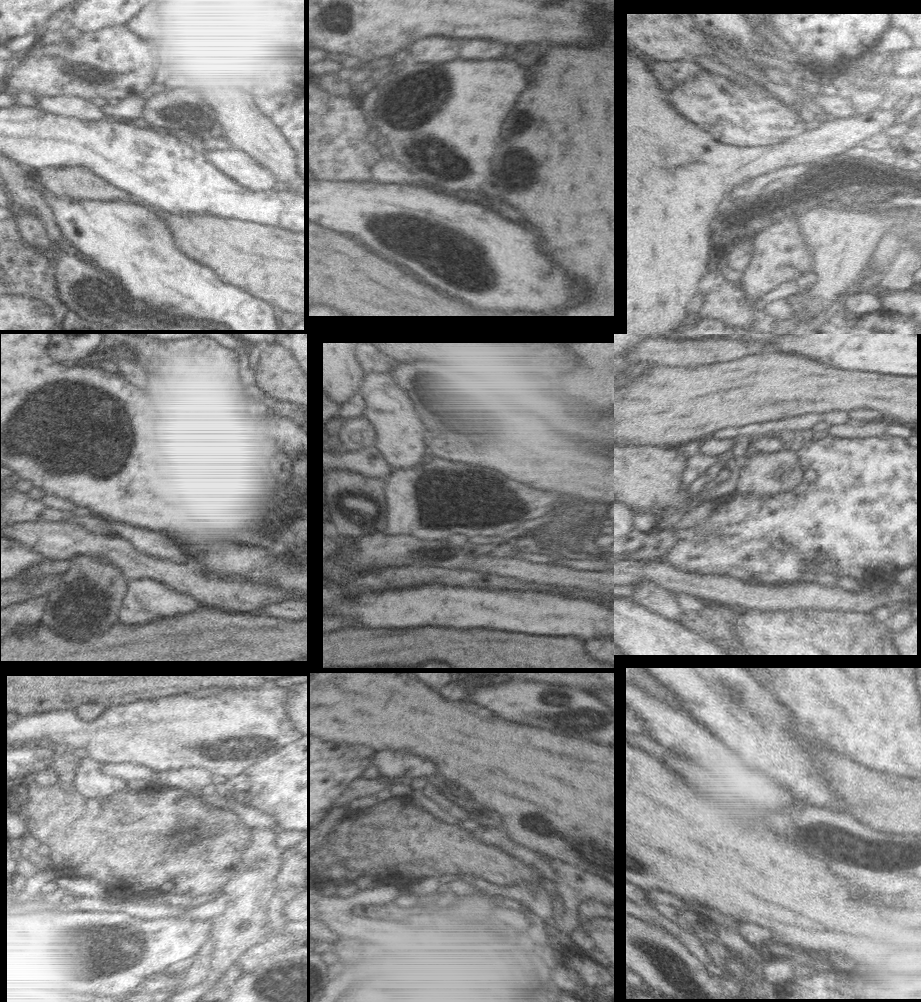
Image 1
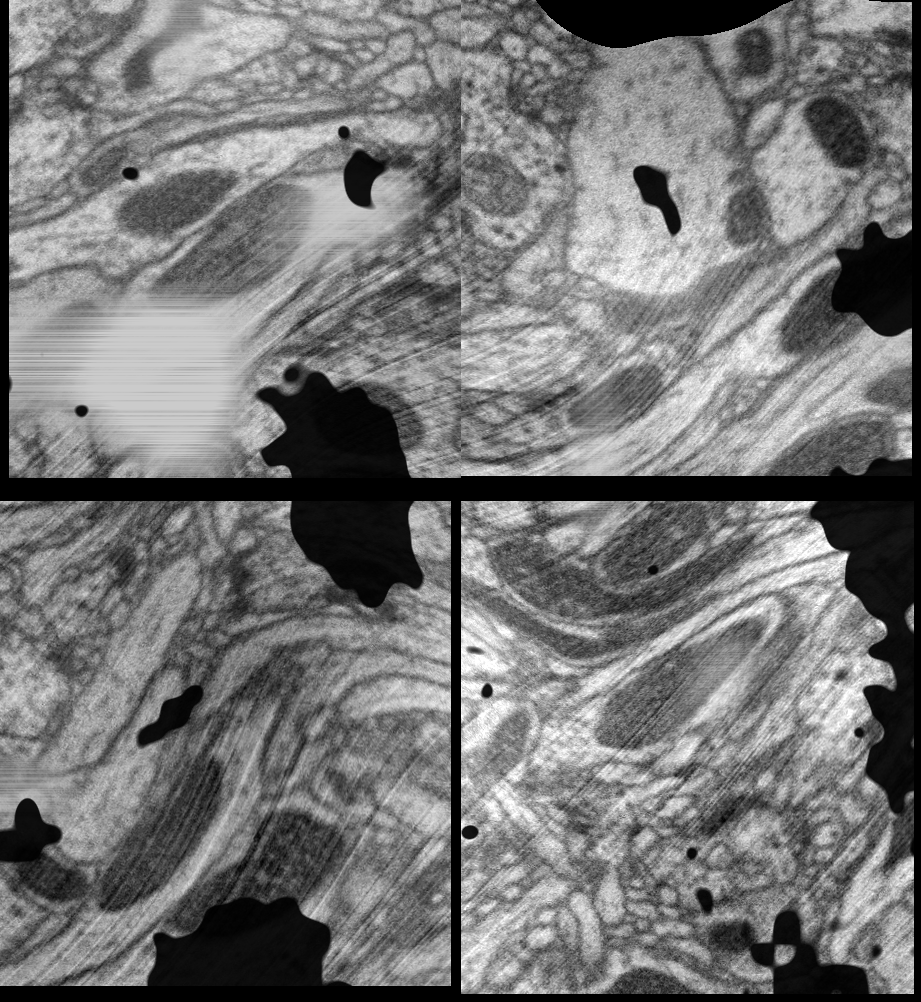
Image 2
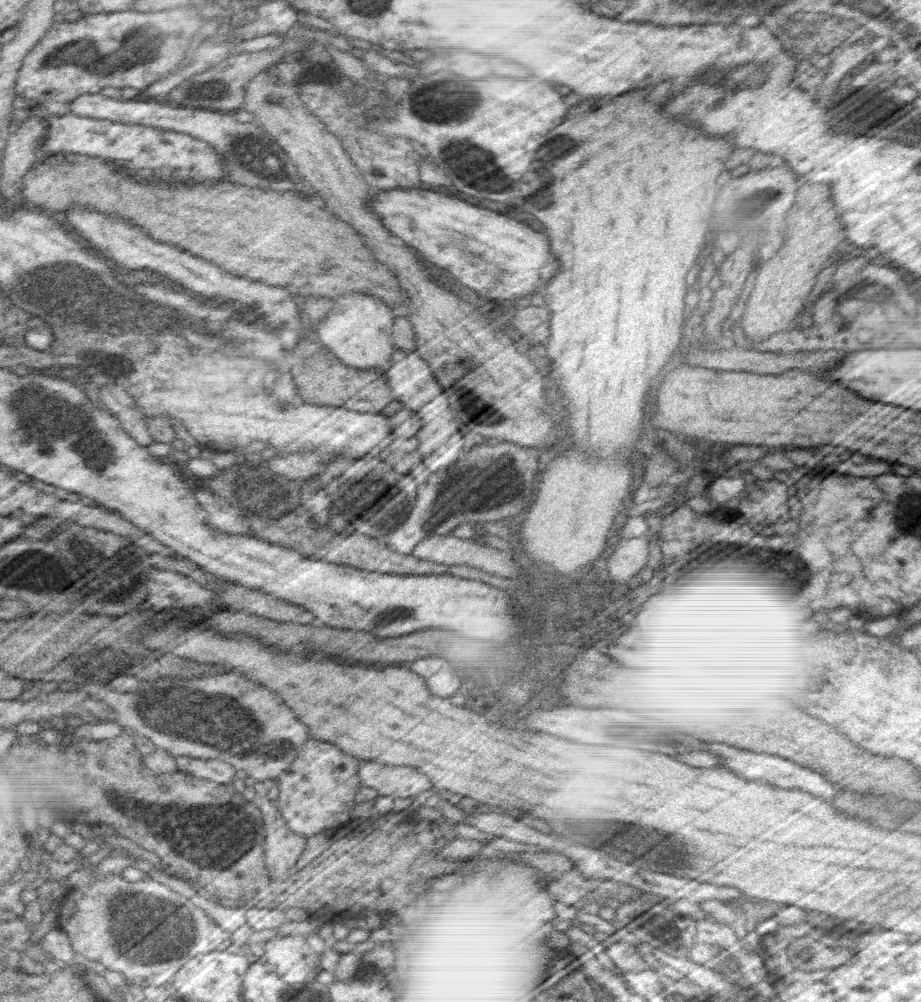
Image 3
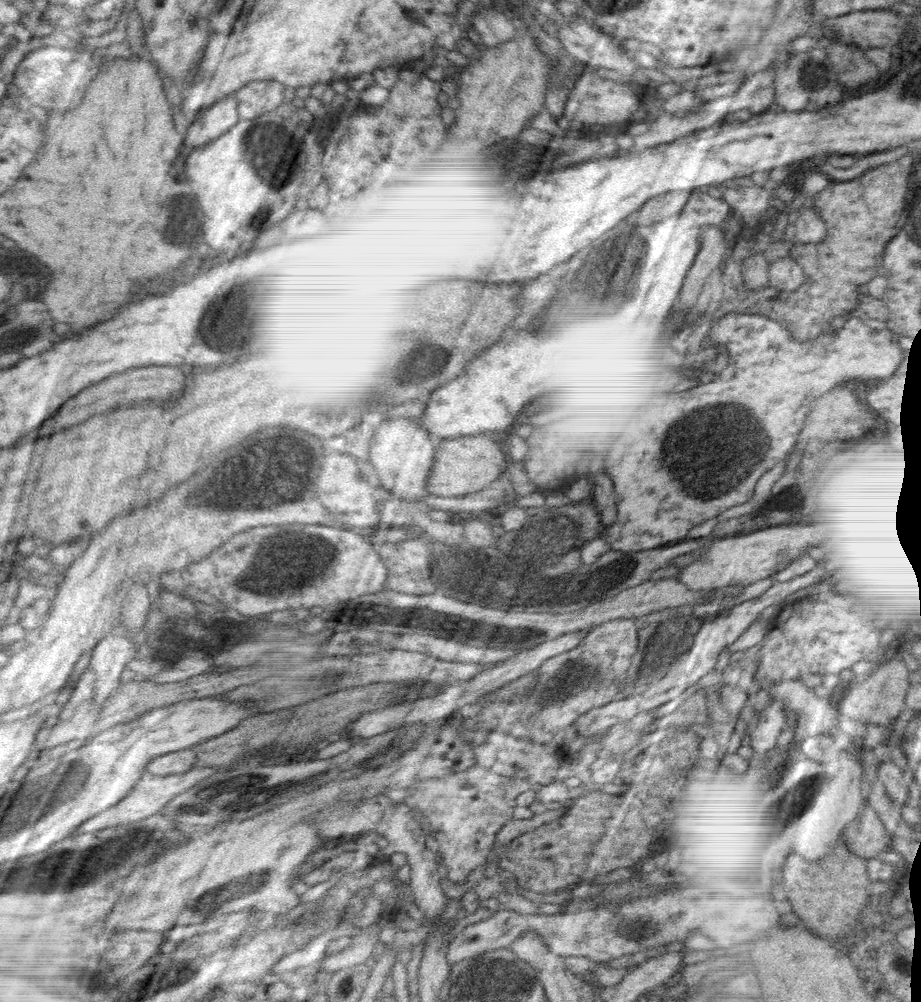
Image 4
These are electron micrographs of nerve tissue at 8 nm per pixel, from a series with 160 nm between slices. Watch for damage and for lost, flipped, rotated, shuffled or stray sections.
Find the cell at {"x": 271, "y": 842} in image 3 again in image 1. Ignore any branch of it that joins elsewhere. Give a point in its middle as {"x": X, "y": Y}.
{"x": 236, "y": 927}

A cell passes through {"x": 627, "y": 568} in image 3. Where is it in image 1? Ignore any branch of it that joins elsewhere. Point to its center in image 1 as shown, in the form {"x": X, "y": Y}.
{"x": 614, "y": 525}

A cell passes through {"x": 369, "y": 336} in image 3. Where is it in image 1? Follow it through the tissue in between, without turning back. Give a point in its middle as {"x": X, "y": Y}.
{"x": 329, "y": 356}

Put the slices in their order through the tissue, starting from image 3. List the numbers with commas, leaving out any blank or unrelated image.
3, 1, 4, 2

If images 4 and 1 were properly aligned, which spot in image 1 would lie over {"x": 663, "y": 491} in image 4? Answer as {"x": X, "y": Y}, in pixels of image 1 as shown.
{"x": 111, "y": 464}

